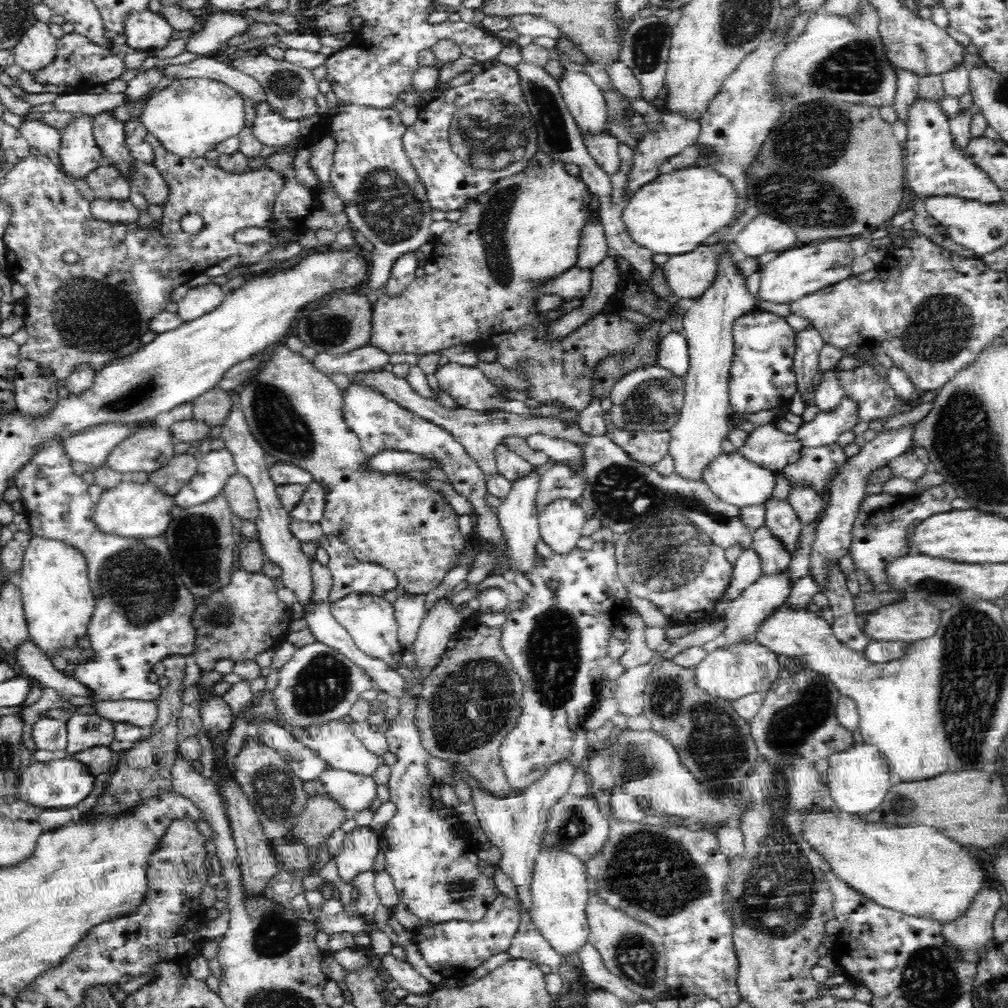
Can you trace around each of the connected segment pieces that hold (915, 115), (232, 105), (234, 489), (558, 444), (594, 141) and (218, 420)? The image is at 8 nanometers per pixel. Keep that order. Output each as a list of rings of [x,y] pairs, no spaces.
[[[919,98],[910,106],[905,123],[908,127],[908,138],[904,148],[906,173],[908,188],[913,194],[924,194],[925,197],[956,196],[993,205],[1003,201],[998,186],[982,169],[976,168],[968,157],[964,157],[964,151],[956,145],[941,102]]]
[[[204,78],[176,79],[148,100],[139,118],[149,134],[154,135],[166,151],[176,156],[196,158],[215,150],[224,140],[237,137],[245,126],[243,98],[230,86]]]
[[[240,473],[233,474],[225,482],[223,491],[236,517],[246,521],[258,520],[259,502],[254,492],[254,485],[246,476]]]
[[[533,434],[526,439],[526,442],[532,450],[544,451],[558,463],[570,464],[570,466],[578,468],[584,466],[584,458],[582,458],[580,447],[576,444],[571,444],[569,441]]]
[[[607,131],[604,132],[581,132],[583,142],[589,153],[594,157],[596,164],[604,169],[611,177],[620,170],[619,147],[621,143],[612,137]]]
[[[216,386],[213,389],[208,390],[208,392],[200,394],[198,398],[193,400],[193,418],[205,422],[216,431],[222,426],[222,422],[226,420],[226,416],[230,414],[233,402],[234,395],[230,394],[229,391],[222,390],[220,387]]]

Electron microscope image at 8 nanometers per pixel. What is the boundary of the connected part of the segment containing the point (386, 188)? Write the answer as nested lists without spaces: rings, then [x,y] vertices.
[[[268,102],[256,105],[256,119],[254,121],[254,136],[260,140],[262,145],[270,147],[284,147],[292,140],[301,139],[301,143],[318,143],[320,136],[332,133],[332,139],[336,141],[334,150],[333,167],[331,170],[331,184],[344,203],[344,213],[348,216],[353,228],[372,242],[373,251],[367,254],[370,268],[370,278],[368,280],[368,290],[384,288],[387,284],[392,267],[396,259],[399,259],[406,252],[416,251],[422,244],[429,242],[430,225],[432,220],[432,208],[429,206],[426,189],[416,174],[416,169],[408,160],[408,155],[404,151],[404,132],[407,126],[402,123],[404,115],[396,107],[386,110],[376,108],[365,108],[364,106],[344,105],[338,106],[338,114],[334,118],[324,118],[308,136],[302,136],[300,132],[300,122],[283,118],[274,112],[274,108]]]

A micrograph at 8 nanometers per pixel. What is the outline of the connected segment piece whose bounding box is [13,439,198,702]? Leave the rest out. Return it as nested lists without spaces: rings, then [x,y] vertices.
[[[64,440],[50,441],[47,445],[44,445],[42,449],[38,449],[35,455],[32,455],[31,460],[15,474],[13,480],[16,488],[18,488],[18,492],[20,492],[20,496],[22,496],[22,504],[24,504],[22,513],[27,515],[27,522],[32,536],[39,535],[40,538],[59,539],[62,543],[72,544],[72,547],[76,547],[76,550],[82,553],[84,559],[86,559],[86,563],[88,563],[89,584],[92,595],[96,598],[96,608],[88,624],[87,635],[91,642],[91,648],[95,652],[95,657],[81,664],[76,664],[74,677],[78,683],[82,683],[82,685],[86,686],[86,689],[90,691],[90,698],[92,698],[93,702],[120,701],[121,699],[156,701],[159,699],[159,695],[161,695],[161,687],[160,684],[156,682],[150,682],[150,680],[148,680],[148,674],[152,672],[152,666],[164,660],[164,658],[172,654],[188,656],[192,653],[192,650],[196,648],[196,643],[194,642],[196,642],[197,631],[193,629],[191,619],[194,610],[197,608],[198,600],[189,592],[188,588],[183,585],[182,580],[177,578],[173,557],[163,536],[154,538],[124,538],[120,535],[106,534],[98,528],[98,525],[93,521],[94,508],[96,508],[97,504],[90,499],[90,494],[88,493],[89,485],[82,480],[81,476],[79,477],[74,473],[70,463],[71,460],[68,458],[68,455],[66,455],[66,451],[64,451]]]

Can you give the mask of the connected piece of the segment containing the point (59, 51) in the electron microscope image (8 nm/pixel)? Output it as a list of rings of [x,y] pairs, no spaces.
[[[68,33],[57,39],[56,56],[54,61],[37,72],[22,72],[14,84],[28,94],[54,93],[57,95],[81,93],[91,86],[103,85],[118,79],[124,72],[122,57],[112,55],[108,48],[94,44],[86,36]]]

